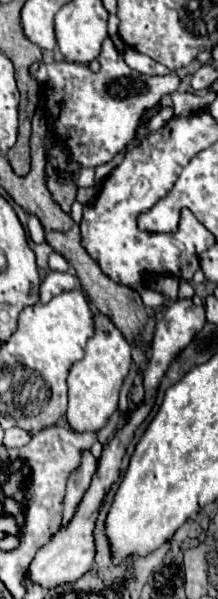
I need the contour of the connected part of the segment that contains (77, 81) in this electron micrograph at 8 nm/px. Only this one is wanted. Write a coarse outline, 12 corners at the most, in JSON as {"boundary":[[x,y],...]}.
{"boundary":[[111,38],[99,72],[41,64],[57,144],[109,162],[181,84],[131,70]]}

